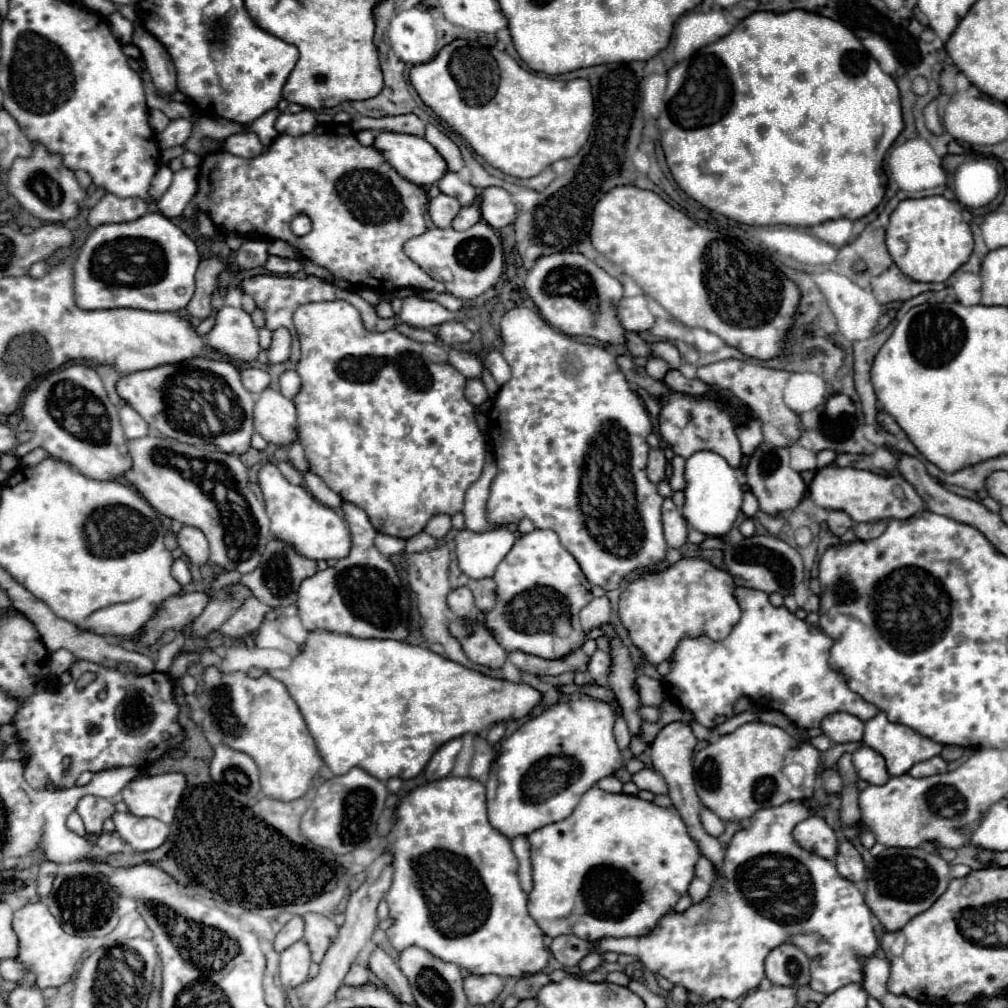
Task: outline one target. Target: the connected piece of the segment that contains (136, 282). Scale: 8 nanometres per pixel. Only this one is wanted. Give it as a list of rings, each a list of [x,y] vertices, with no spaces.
[[[159,212],[133,222],[99,226],[89,234],[75,260],[75,302],[83,310],[139,308],[177,312],[193,298],[199,260],[197,244]]]

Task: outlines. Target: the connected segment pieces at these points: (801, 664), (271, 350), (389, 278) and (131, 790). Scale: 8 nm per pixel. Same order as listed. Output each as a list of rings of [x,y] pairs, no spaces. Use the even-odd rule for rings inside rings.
[[[735,588],[733,596],[741,606],[741,620],[731,630],[731,634],[721,642],[709,640],[705,634],[683,636],[673,656],[669,658],[671,672],[663,676],[667,696],[671,696],[671,700],[681,704],[681,708],[687,708],[699,724],[713,728],[717,716],[731,718],[733,704],[741,696],[751,698],[759,710],[783,712],[795,726],[801,728],[819,728],[821,720],[833,712],[849,712],[863,722],[867,722],[879,712],[873,704],[865,702],[859,694],[849,690],[845,678],[837,670],[829,668],[827,660],[829,660],[829,648],[833,640],[825,636],[817,626],[809,626],[805,620],[799,620],[785,606],[775,608],[769,602],[769,596],[761,590]]]
[[[277,328],[273,332],[273,340],[271,346],[267,348],[267,358],[271,364],[279,364],[279,362],[287,362],[291,352],[291,334],[287,328]]]
[[[317,124],[317,128],[303,136],[279,134],[269,150],[255,158],[239,158],[231,152],[217,150],[201,160],[199,188],[189,206],[185,218],[193,218],[195,210],[209,214],[215,226],[227,232],[235,232],[245,238],[271,238],[295,244],[307,260],[325,268],[337,280],[351,282],[355,286],[371,288],[379,294],[391,294],[399,288],[445,292],[445,284],[427,276],[413,260],[403,254],[403,244],[427,230],[425,208],[429,204],[427,192],[403,180],[391,164],[373,146],[361,146],[355,132],[347,124]],[[297,214],[311,218],[311,232],[297,238],[289,224]]]
[[[141,774],[125,784],[121,796],[131,814],[153,816],[165,824],[171,824],[183,790],[183,774]]]

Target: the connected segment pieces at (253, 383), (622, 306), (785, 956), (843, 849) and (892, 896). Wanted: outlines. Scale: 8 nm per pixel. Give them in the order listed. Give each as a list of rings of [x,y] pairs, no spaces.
[[[245,368],[245,370],[241,370],[241,382],[245,384],[245,388],[247,388],[251,394],[261,394],[261,392],[269,386],[271,378],[269,378],[269,374],[267,374],[265,370]]]
[[[647,296],[623,298],[619,302],[619,318],[627,332],[643,332],[655,324],[655,316],[649,312]]]
[[[781,944],[765,958],[765,976],[779,986],[807,986],[811,960],[793,944]]]
[[[841,842],[837,856],[835,856],[835,864],[837,864],[837,872],[851,880],[851,882],[861,882],[865,878],[865,864],[863,858],[859,854],[859,850],[851,844],[851,842]]]
[[[885,848],[867,872],[865,904],[881,922],[885,932],[897,932],[913,916],[925,912],[947,890],[947,874],[947,862],[923,848]]]

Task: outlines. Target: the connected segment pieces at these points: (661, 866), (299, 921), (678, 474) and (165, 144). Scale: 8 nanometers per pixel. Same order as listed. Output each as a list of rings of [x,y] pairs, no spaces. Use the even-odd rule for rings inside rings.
[[[597,786],[589,788],[581,796],[581,802],[569,818],[543,826],[531,832],[527,838],[533,860],[533,892],[528,895],[528,912],[551,938],[559,934],[573,934],[585,940],[599,940],[649,934],[657,920],[671,912],[677,900],[687,892],[699,860],[699,850],[673,806],[663,808],[637,796],[609,794]],[[625,872],[631,876],[631,880],[635,880],[641,894],[635,906],[633,902],[637,898],[637,890],[629,880],[625,880]]]
[[[295,916],[279,930],[279,934],[275,936],[273,948],[275,948],[275,952],[283,952],[285,948],[289,948],[291,944],[295,944],[301,938],[303,938],[303,918]]]
[[[673,456],[671,460],[671,476],[669,476],[669,484],[673,490],[683,490],[685,488],[685,478],[683,478],[683,458],[681,456]]]
[[[177,118],[177,120],[171,120],[169,126],[157,134],[157,140],[159,140],[159,146],[161,150],[165,148],[175,148],[175,146],[183,146],[187,142],[187,138],[190,137],[193,129],[193,122],[189,118]]]

